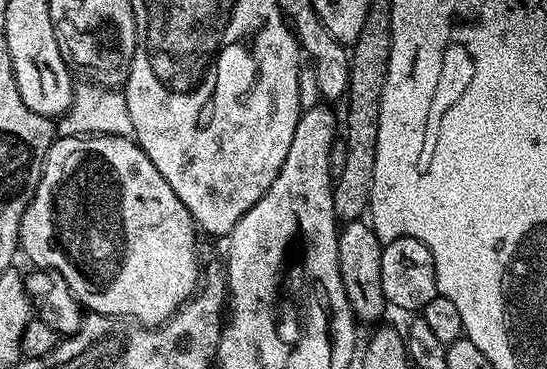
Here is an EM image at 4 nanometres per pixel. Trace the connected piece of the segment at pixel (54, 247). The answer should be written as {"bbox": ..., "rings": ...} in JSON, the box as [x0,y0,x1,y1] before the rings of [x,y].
{"bbox":[19,134,202,326],"rings":[[[64,134],[52,141],[44,159],[44,168],[40,171],[40,181],[36,183],[36,190],[32,193],[31,200],[24,210],[20,220],[19,247],[33,260],[36,268],[52,268],[70,286],[76,299],[88,312],[97,312],[107,316],[123,316],[145,326],[165,324],[179,308],[192,299],[202,280],[202,263],[196,253],[196,236],[198,229],[196,221],[192,219],[190,210],[182,206],[182,198],[170,190],[170,182],[158,174],[158,166],[146,158],[146,154],[135,139],[126,136],[85,136],[83,134]]]}

